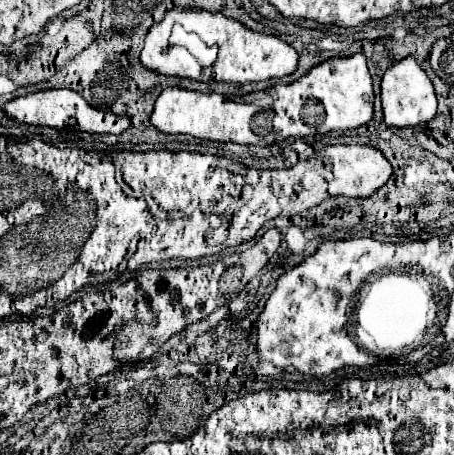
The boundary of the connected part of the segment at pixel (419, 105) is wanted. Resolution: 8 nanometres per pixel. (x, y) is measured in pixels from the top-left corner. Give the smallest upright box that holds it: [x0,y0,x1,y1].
[382,57,436,127]

